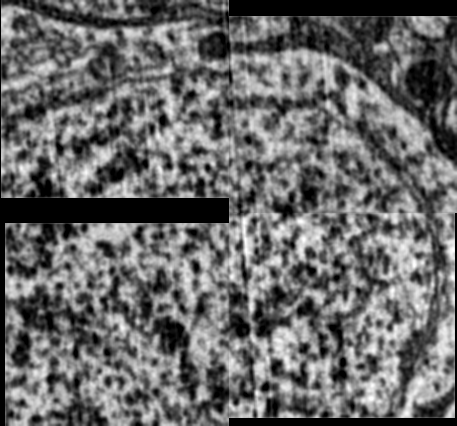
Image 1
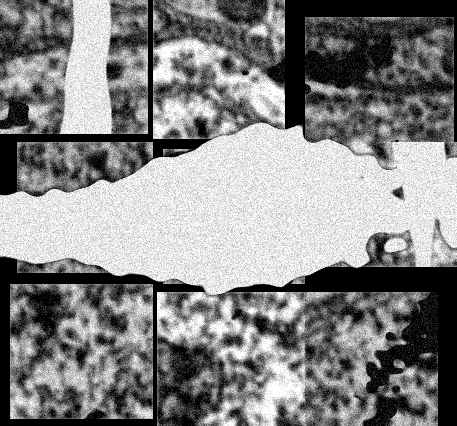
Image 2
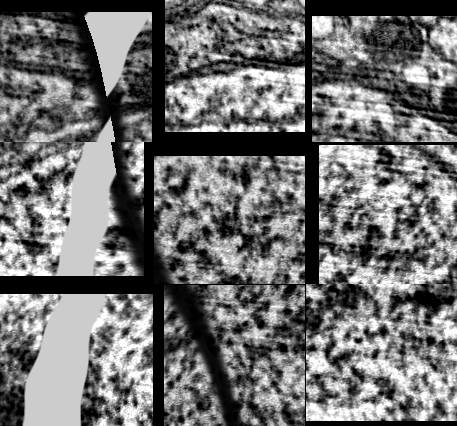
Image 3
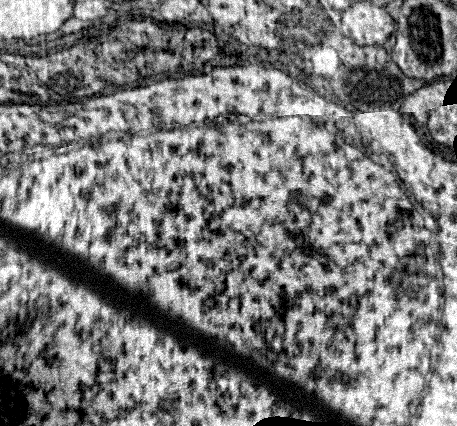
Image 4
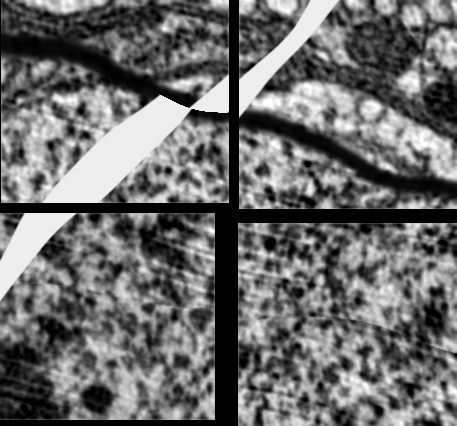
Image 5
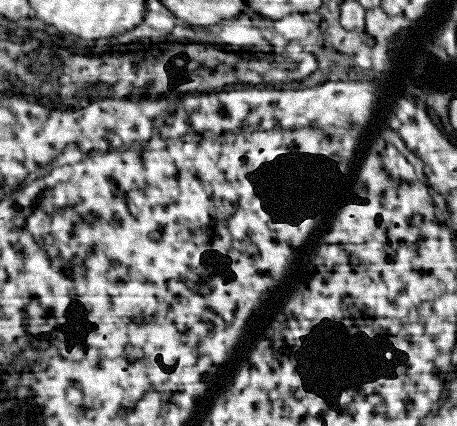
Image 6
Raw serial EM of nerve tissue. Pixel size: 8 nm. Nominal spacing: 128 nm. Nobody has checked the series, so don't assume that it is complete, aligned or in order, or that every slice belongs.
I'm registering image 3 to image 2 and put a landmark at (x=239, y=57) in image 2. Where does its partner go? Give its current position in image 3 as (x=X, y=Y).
(x=397, y=102)

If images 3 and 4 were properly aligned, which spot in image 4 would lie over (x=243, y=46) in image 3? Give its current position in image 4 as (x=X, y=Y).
(x=154, y=58)

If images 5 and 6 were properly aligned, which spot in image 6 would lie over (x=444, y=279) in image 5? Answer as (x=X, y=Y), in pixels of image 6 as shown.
(x=414, y=292)

